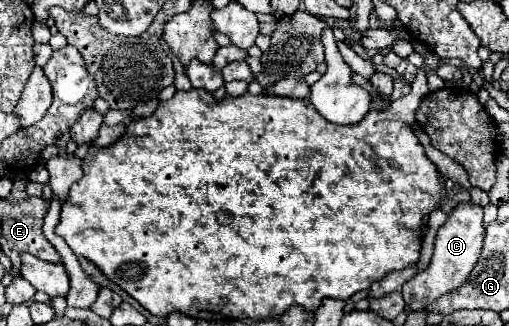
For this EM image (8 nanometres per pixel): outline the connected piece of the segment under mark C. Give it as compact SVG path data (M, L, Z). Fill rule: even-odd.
M460 203L448 217L448 221L438 229L436 243L434 243L434 255L430 261L430 267L426 271L416 273L410 281L404 283L402 295L406 305L412 301L420 303L434 303L434 299L440 299L442 295L448 295L450 291L456 291L470 275L474 265L478 263L482 241L484 241L484 227L482 227L482 207L472 203Z

